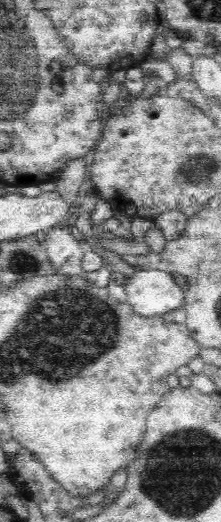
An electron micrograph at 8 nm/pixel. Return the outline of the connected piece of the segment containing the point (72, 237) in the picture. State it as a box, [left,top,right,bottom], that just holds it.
[46,227,86,276]

